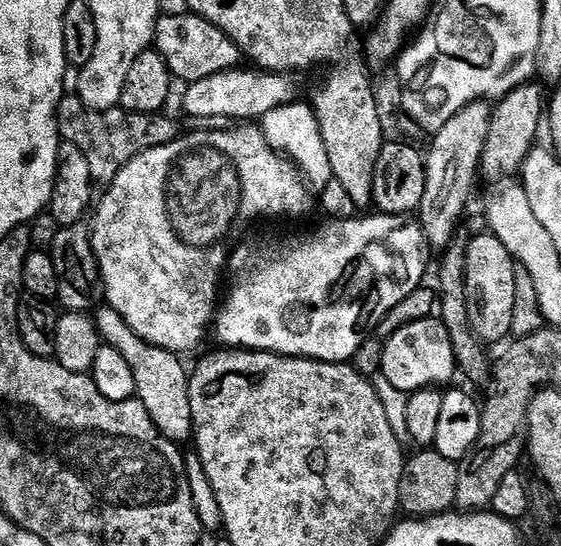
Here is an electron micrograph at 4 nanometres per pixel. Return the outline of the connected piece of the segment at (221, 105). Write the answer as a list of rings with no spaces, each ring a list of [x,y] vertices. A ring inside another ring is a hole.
[[[241,67],[228,69],[225,73],[192,82],[185,93],[186,115],[198,117],[201,121],[209,121],[212,117],[230,117],[237,121],[233,123],[253,123],[275,111],[275,107],[294,100],[293,85],[288,81],[288,76],[272,71],[244,73],[243,70]]]

